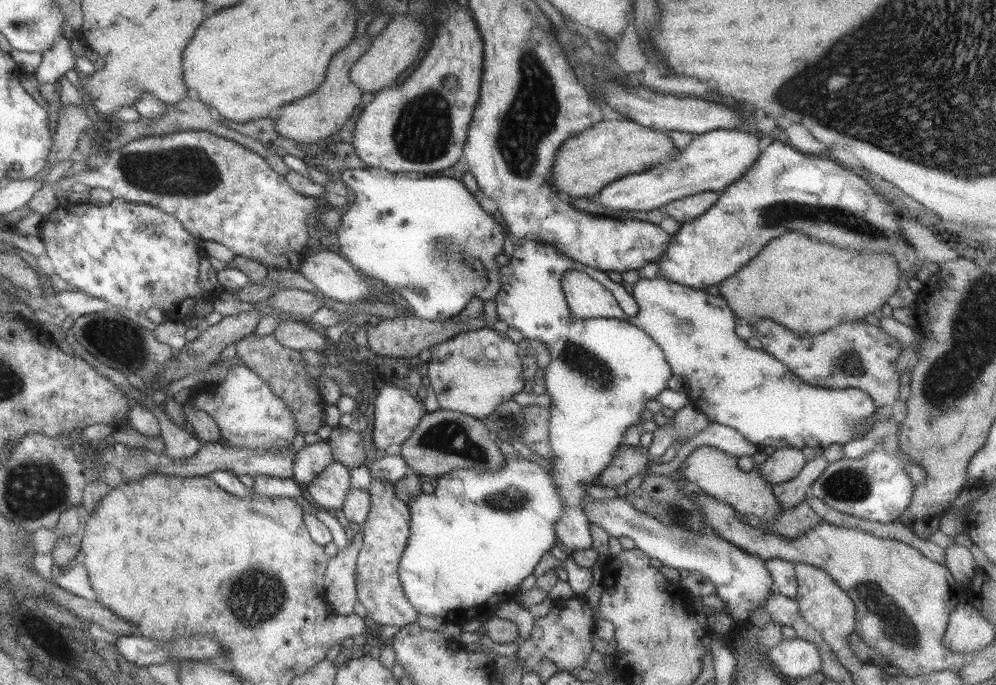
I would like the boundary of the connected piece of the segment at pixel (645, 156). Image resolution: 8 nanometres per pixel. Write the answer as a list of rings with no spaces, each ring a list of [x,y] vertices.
[[[602,118],[593,126],[561,143],[549,170],[550,184],[564,198],[594,196],[611,182],[638,173],[659,163],[666,163],[677,155],[677,148],[669,136],[627,118]]]

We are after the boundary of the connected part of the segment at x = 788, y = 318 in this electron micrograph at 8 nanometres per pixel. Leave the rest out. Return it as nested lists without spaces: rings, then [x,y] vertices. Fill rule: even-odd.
[[[789,231],[772,238],[755,258],[723,279],[718,284],[718,296],[726,299],[736,317],[747,322],[771,318],[797,336],[814,335],[839,322],[876,313],[895,292],[899,277],[897,261],[887,252],[859,254]]]

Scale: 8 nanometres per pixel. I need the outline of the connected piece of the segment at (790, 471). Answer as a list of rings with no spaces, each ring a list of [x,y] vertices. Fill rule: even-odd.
[[[787,447],[775,450],[757,469],[767,483],[774,485],[796,477],[805,464],[801,449]]]

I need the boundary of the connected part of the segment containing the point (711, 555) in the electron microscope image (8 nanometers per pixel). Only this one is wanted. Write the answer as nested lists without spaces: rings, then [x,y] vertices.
[[[587,496],[581,503],[587,521],[605,530],[609,537],[627,536],[633,540],[634,546],[643,550],[649,558],[655,558],[663,565],[676,568],[681,573],[695,571],[707,577],[715,585],[715,595],[723,601],[721,612],[730,616],[734,622],[748,620],[749,614],[757,606],[763,607],[769,593],[775,591],[773,580],[767,574],[765,561],[747,554],[745,550],[737,548],[735,544],[723,540],[715,533],[695,533],[675,523],[659,523],[643,512],[637,512],[625,498],[619,496],[604,500]]]

